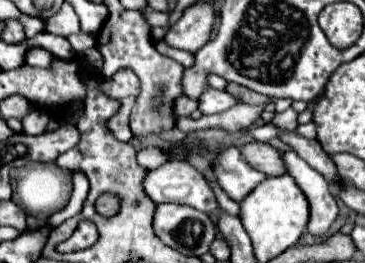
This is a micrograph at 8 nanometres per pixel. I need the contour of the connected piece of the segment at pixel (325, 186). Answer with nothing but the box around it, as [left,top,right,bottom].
[280,152,338,236]

